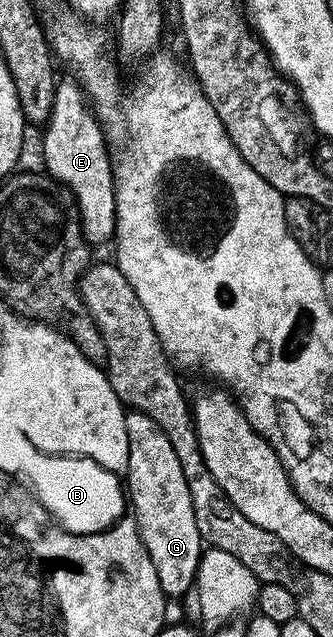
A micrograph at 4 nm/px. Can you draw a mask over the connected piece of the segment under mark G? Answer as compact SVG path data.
M131 410L126 424L130 438L128 499L132 504L132 518L138 525L144 549L148 549L148 557L152 557L152 565L156 565L167 600L182 601L189 591L191 594L195 590L204 554L186 470L172 441L168 441L164 429L152 417Z

